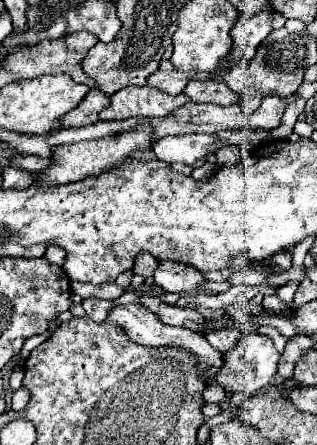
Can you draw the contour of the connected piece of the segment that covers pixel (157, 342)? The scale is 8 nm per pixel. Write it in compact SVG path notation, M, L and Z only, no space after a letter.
M139 304L115 306L115 308L109 312L109 316L107 316L105 322L109 322L109 324L117 324L119 328L123 328L123 332L127 334L127 338L129 338L131 342L135 342L135 344L143 344L143 346L185 346L185 348L189 348L189 350L199 358L203 370L211 368L211 374L209 374L207 382L213 382L213 380L215 380L215 374L219 372L219 368L221 368L221 364L223 364L221 352L213 350L211 344L205 340L203 334L191 332L191 330L187 330L187 328L167 326L167 324L163 324L153 312L149 312L147 308L143 308L143 306L139 306Z

